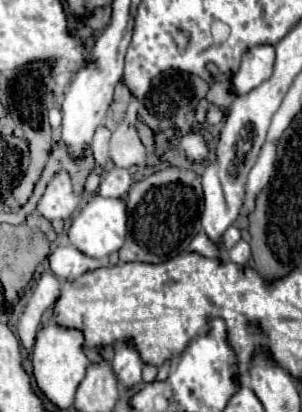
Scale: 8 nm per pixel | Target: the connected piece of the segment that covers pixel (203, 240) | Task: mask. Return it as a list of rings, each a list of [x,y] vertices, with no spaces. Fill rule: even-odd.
[[[200,232],[200,234],[192,240],[192,244],[190,244],[188,250],[190,250],[190,252],[196,252],[196,254],[200,254],[200,256],[204,256],[204,258],[212,258],[212,244],[208,244],[208,236],[204,236],[204,232]]]

